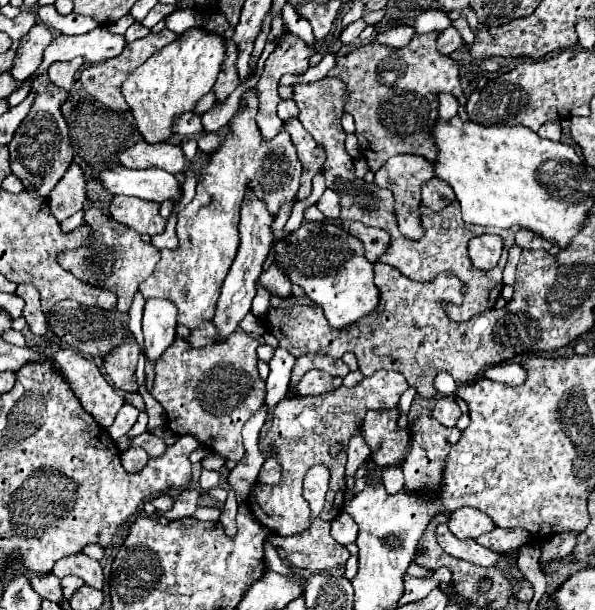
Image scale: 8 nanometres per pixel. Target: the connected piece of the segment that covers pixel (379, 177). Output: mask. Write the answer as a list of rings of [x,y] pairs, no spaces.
[[[398,154],[390,158],[374,176],[374,182],[382,188],[388,188],[394,192],[396,198],[396,212],[398,212],[398,224],[404,236],[418,240],[422,236],[422,228],[418,222],[418,204],[420,204],[420,186],[422,182],[434,178],[434,162],[418,156],[418,154]]]

